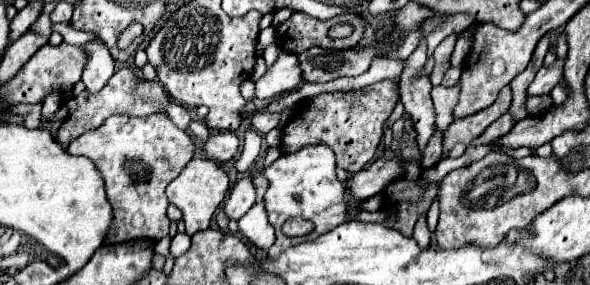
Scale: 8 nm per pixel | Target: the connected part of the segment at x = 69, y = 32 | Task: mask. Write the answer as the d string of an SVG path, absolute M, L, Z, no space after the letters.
M53 23L52 31L62 35L64 41L71 45L84 45L89 41L99 39L94 33L87 33L74 29L70 23Z

